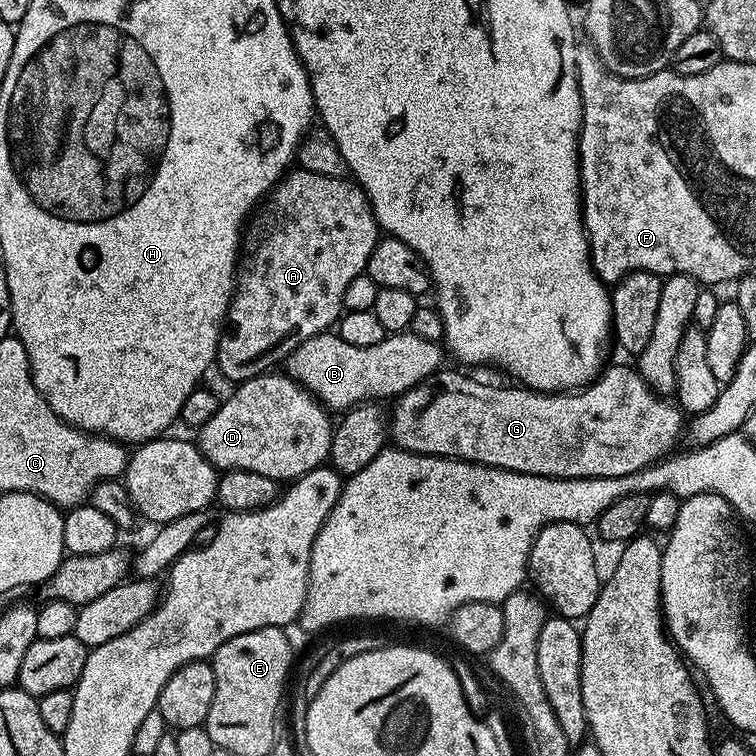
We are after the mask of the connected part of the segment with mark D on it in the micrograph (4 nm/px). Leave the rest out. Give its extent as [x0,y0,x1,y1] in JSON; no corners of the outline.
[198,370,333,482]

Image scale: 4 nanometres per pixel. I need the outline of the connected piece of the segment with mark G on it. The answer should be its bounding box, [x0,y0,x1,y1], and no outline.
[390,364,686,480]

